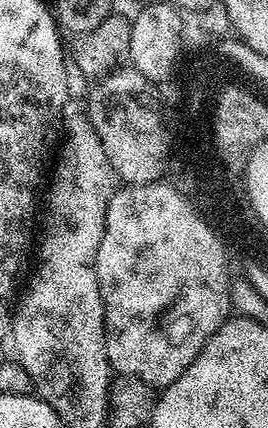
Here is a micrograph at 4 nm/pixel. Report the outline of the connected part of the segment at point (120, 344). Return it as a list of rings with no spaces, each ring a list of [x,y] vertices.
[[[169,182],[125,184],[114,191],[105,215],[103,238],[97,255],[97,277],[105,303],[105,349],[114,373],[134,376],[160,390],[203,350],[207,338],[230,319],[229,260],[225,257],[222,237],[204,216],[177,192]]]

